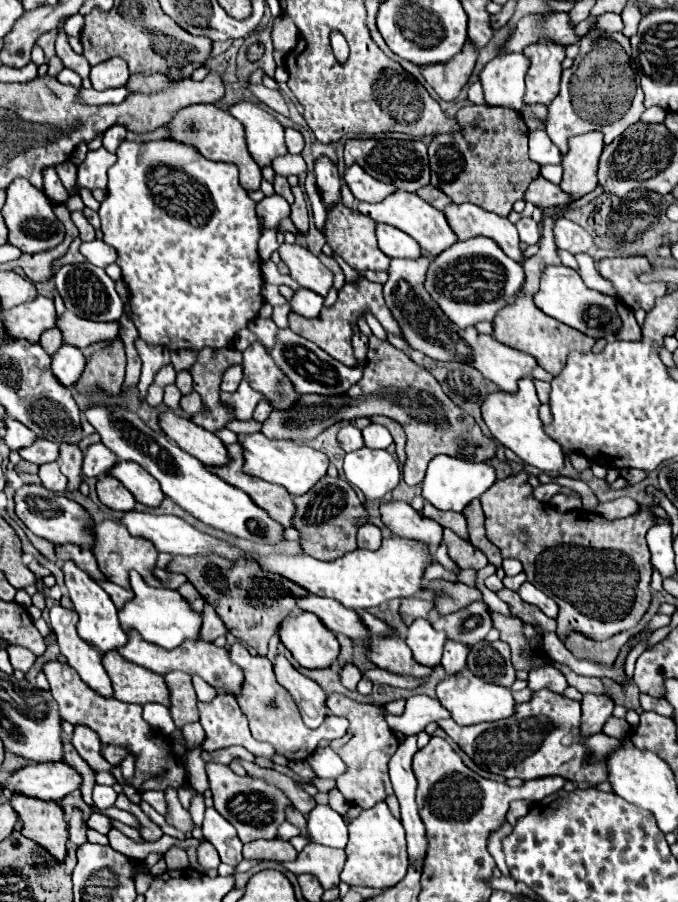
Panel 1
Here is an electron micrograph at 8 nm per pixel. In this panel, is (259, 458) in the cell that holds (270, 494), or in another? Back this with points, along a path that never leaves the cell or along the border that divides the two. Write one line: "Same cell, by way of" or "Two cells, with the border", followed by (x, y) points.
Two cells, with the border (238, 442), (244, 447), (244, 470), (248, 474), (257, 476), (272, 484), (284, 486), (295, 497)

